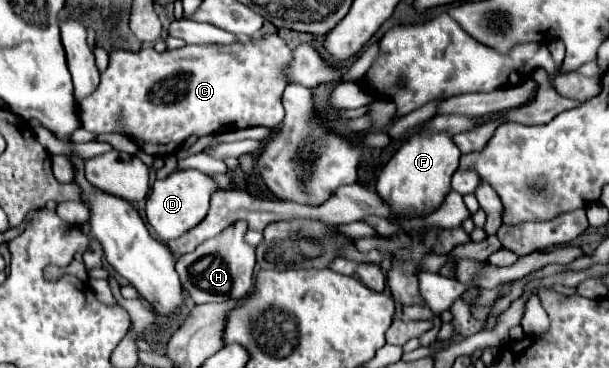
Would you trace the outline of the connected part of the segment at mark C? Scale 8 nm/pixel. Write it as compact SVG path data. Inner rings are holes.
M267 34L261 38L239 40L231 46L185 46L179 50L155 52L141 48L139 52L111 50L109 66L101 72L101 82L87 98L77 104L81 128L93 134L117 132L123 134L151 156L171 156L181 148L189 136L211 136L221 130L239 130L249 126L277 128L285 116L281 94L289 84L287 66L293 60L291 48L277 36Z

